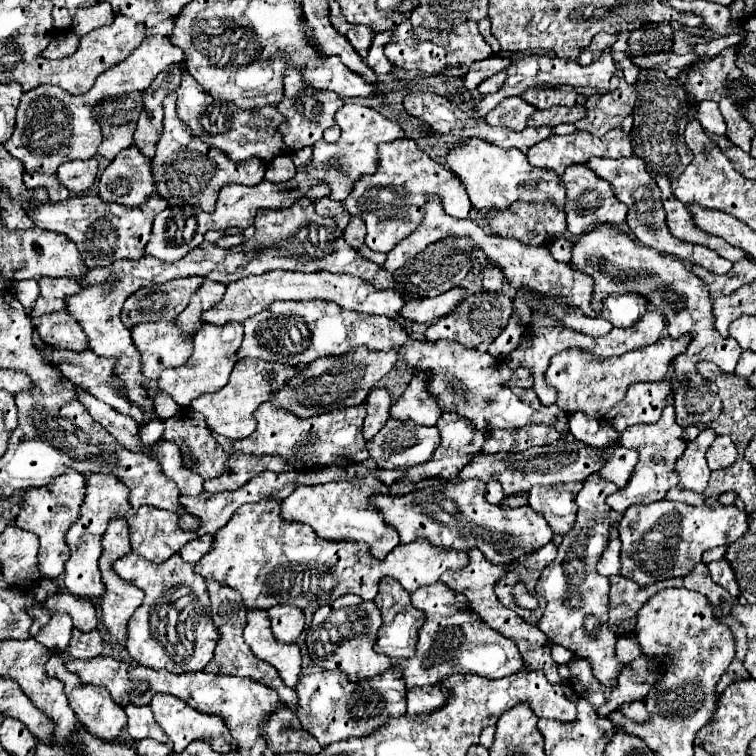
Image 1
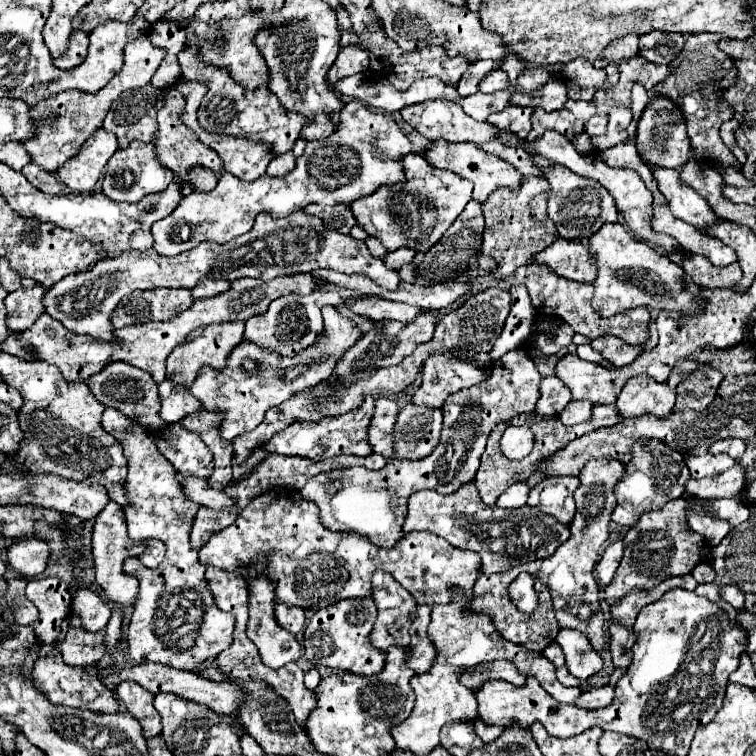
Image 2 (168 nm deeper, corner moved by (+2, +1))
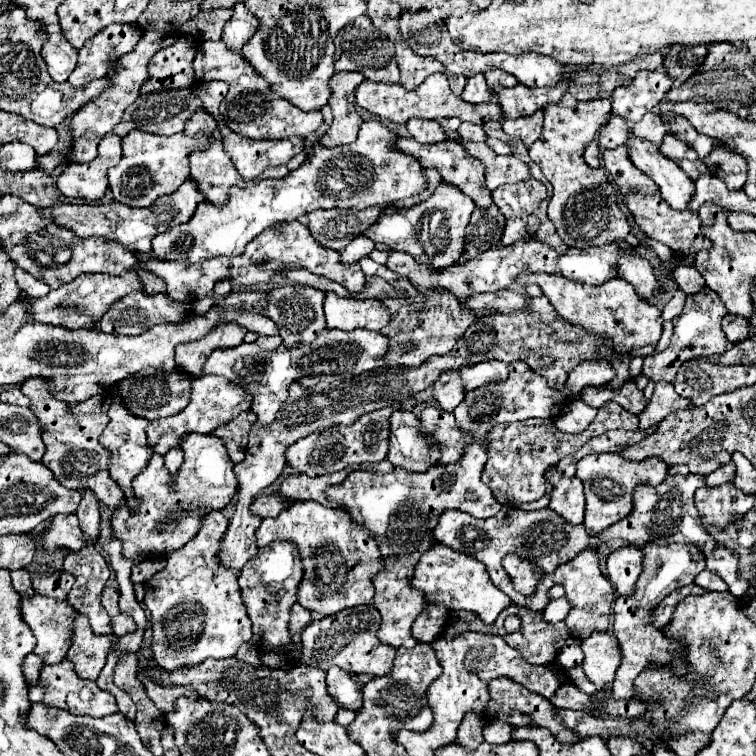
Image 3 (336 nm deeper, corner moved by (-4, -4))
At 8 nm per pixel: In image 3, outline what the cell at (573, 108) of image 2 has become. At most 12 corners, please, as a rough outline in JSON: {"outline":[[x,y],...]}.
{"outline":[[570,92],[528,150],[568,246],[638,246],[603,167],[582,158],[610,100]]}

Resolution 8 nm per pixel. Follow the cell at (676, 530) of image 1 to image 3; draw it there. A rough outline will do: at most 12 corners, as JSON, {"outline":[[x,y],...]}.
{"outline":[[694,544],[644,546],[632,596],[614,602],[622,664],[614,698],[634,698],[648,666],[688,672],[684,640],[652,608],[706,568]]}

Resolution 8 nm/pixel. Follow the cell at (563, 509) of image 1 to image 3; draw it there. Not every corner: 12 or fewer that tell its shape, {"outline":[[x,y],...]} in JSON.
{"outline":[[546,470],[550,506],[570,524],[584,520],[584,488],[578,478]]}

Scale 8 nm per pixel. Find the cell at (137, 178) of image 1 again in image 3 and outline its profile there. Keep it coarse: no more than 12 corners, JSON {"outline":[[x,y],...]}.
{"outline":[[132,130],[108,170],[114,200],[148,208],[190,176],[210,136]]}

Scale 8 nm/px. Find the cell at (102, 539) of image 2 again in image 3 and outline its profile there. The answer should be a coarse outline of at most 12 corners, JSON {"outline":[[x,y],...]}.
{"outline":[[188,434],[170,484],[114,510],[124,556],[182,548],[238,490],[222,438]]}

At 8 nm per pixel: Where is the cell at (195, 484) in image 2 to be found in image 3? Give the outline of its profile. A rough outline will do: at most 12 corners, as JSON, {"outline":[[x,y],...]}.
{"outline":[[262,494],[252,502],[252,512],[266,518],[278,516],[288,504],[280,494]]}

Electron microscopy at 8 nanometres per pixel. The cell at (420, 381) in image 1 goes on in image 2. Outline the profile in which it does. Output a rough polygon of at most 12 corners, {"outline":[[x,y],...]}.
{"outline":[[488,353],[464,363],[428,357],[410,403],[442,409],[446,397],[484,381]]}

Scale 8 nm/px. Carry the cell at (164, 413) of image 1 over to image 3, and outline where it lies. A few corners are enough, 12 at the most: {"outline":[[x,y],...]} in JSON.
{"outline":[[222,376],[192,380],[192,400],[146,428],[154,452],[186,434],[212,434],[250,410],[252,396]]}

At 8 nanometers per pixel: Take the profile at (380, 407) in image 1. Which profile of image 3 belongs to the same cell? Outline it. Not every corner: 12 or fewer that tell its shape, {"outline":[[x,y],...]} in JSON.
{"outline":[[408,410],[390,416],[388,460],[408,472],[436,466],[436,440]]}

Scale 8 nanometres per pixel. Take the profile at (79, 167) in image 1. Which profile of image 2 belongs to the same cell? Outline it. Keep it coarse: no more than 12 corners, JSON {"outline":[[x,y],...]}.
{"outline":[[100,129],[56,173],[70,191],[94,189],[116,149]]}

